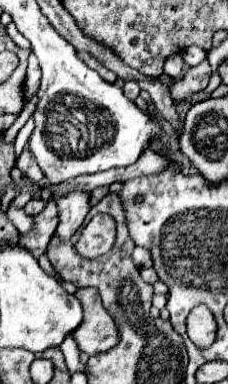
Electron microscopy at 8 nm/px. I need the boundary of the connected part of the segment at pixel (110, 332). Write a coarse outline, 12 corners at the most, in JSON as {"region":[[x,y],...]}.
{"region":[[97,289],[75,295],[83,323],[73,339],[87,355],[107,353],[119,343],[115,321]]}

